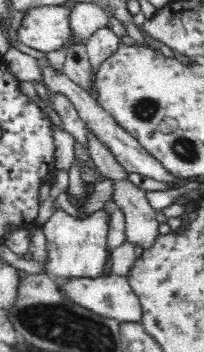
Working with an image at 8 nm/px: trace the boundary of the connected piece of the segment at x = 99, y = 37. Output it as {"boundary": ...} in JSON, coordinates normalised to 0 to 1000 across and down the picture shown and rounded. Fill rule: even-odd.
{"boundary":[[[539,74],[495,77],[480,88],[466,88],[426,114],[412,116],[412,125],[426,139],[426,153],[441,170],[441,193],[451,193],[451,219],[441,219],[441,247],[422,253],[422,261],[471,278],[471,290],[485,293],[475,281],[475,247],[466,244],[466,207],[480,202],[480,193],[510,179],[544,156],[569,151],[578,134],[588,134],[588,105],[578,97],[564,97]]]}

